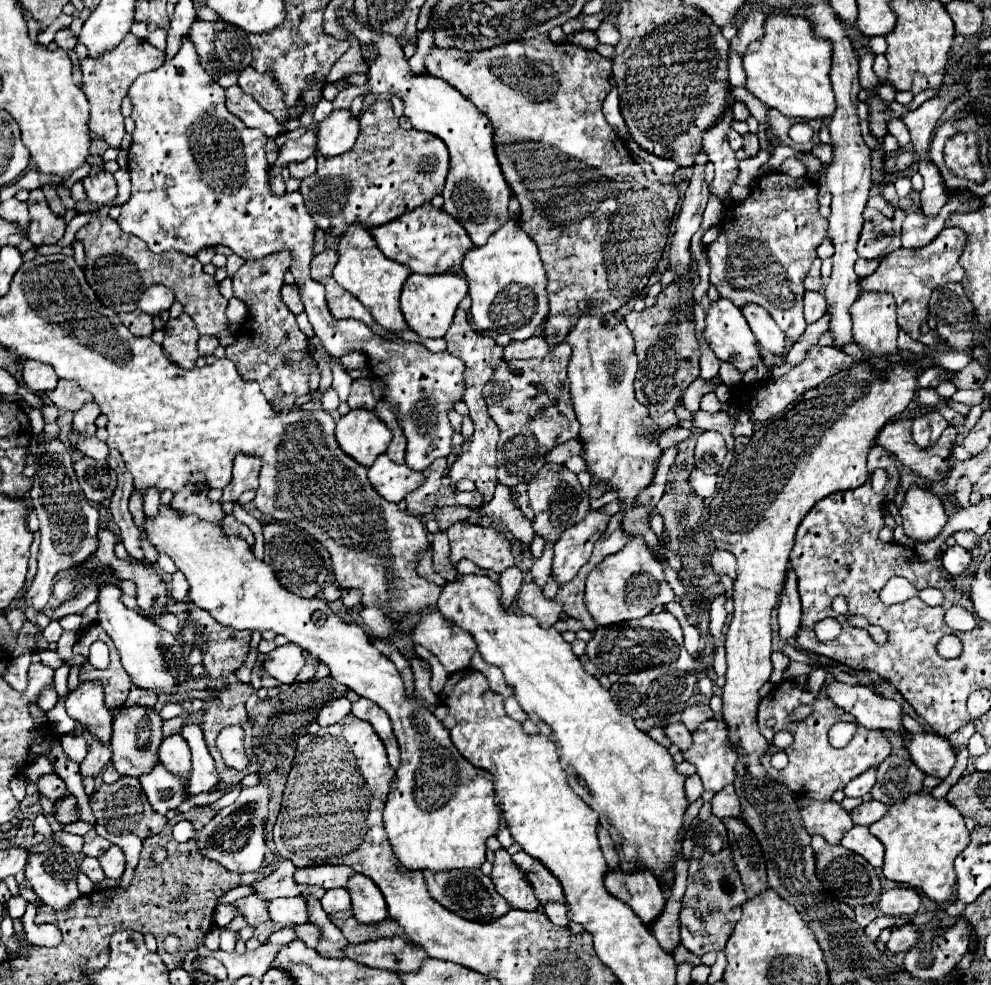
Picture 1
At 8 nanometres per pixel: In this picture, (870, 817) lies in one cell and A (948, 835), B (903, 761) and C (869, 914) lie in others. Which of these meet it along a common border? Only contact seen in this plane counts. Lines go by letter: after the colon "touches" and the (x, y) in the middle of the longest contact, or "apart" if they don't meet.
A: touches (881, 818)
B: touches (881, 802)
C: apart

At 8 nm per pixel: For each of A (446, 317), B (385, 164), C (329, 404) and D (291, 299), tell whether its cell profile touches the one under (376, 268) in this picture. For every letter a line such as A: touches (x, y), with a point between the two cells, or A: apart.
A: touches (400, 303)
B: touches (355, 223)
C: apart
D: apart

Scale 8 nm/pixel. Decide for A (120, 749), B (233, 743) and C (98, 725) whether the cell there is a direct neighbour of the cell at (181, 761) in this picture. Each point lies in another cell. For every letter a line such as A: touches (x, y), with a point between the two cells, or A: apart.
A: touches (158, 749)
B: apart
C: apart

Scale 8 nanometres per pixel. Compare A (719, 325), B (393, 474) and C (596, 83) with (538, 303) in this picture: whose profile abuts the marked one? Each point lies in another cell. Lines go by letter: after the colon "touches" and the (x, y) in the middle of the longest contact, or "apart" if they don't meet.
A: apart
B: apart
C: touches (542, 265)

